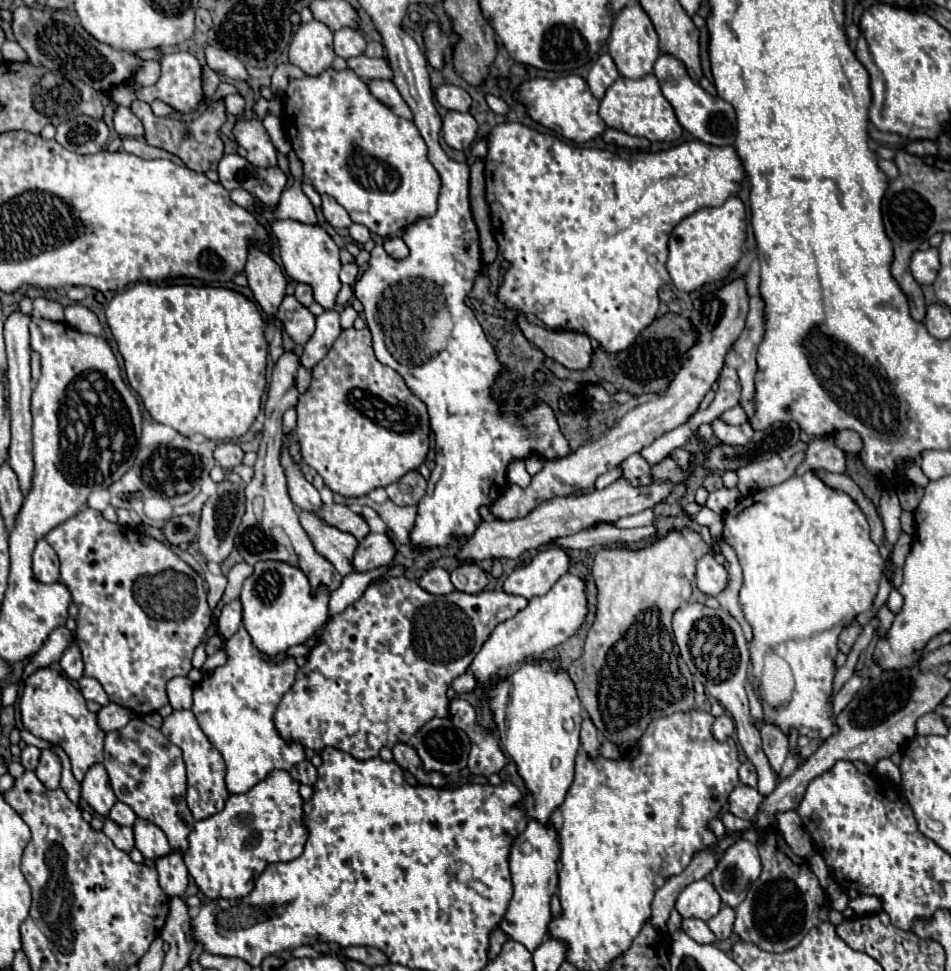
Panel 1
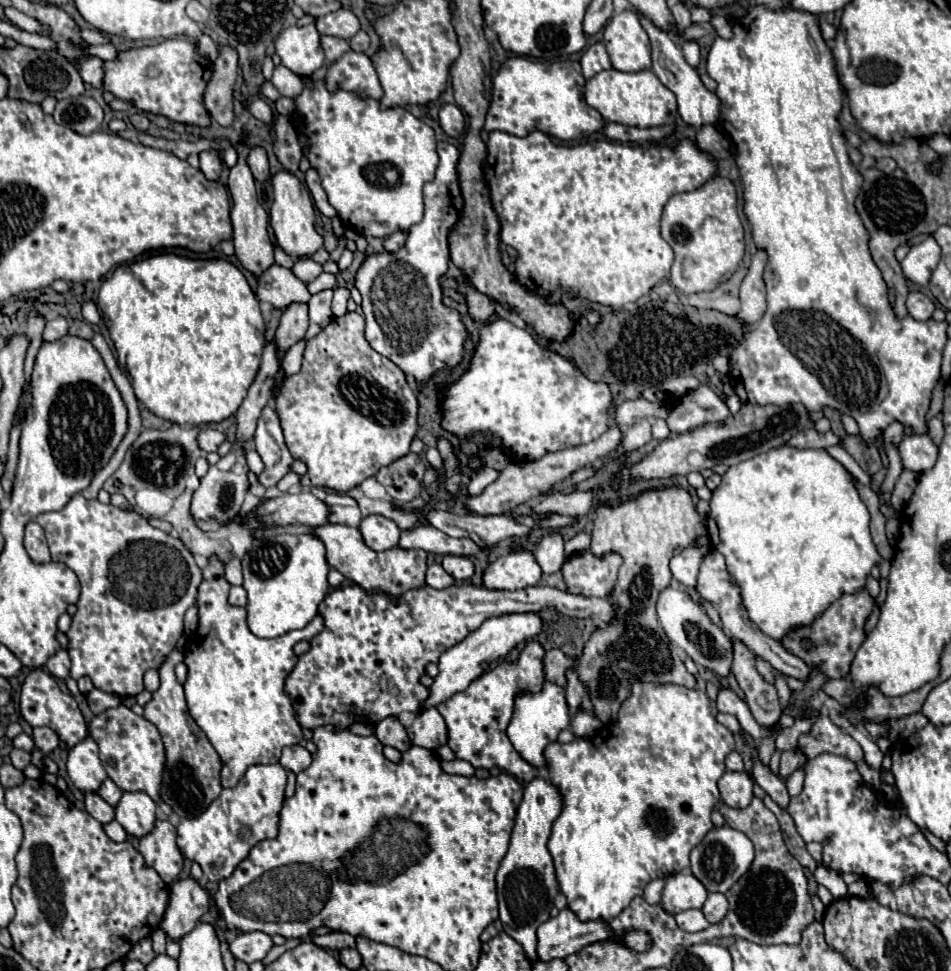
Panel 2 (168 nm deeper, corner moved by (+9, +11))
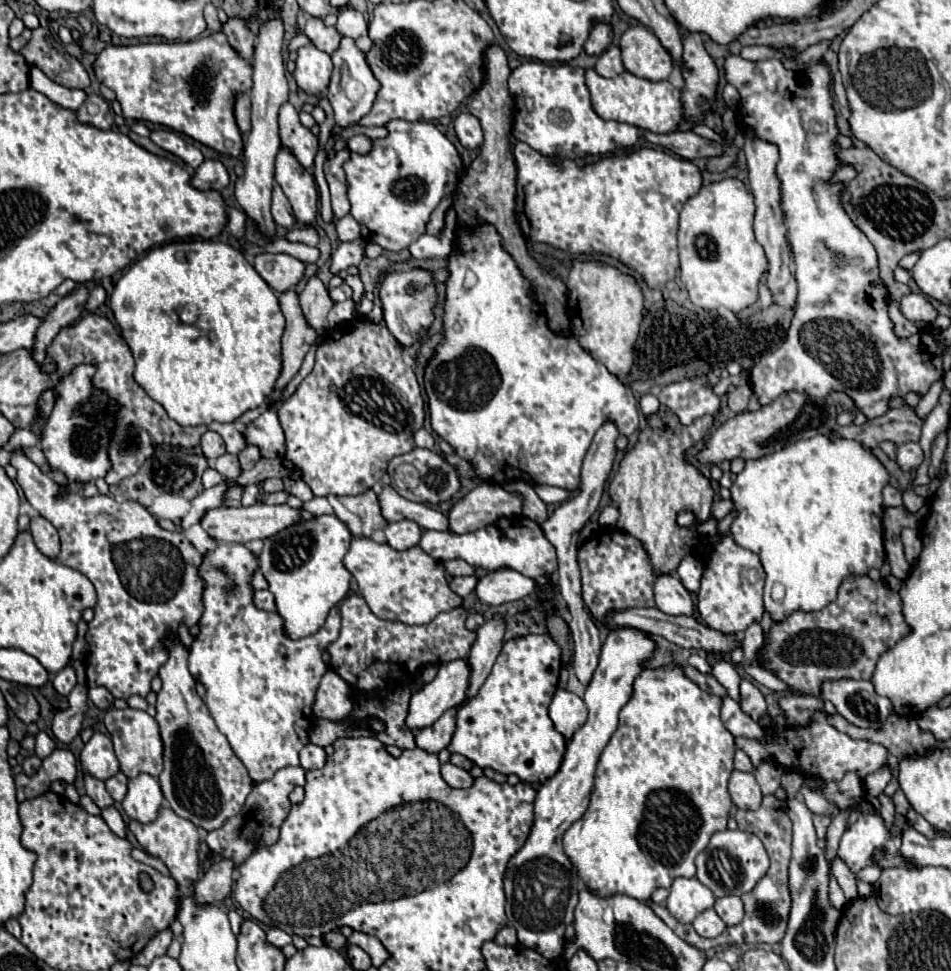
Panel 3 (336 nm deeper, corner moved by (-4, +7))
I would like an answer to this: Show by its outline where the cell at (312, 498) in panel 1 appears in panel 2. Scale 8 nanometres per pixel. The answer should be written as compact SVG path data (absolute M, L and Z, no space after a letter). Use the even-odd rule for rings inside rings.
M264 406L262 414L260 414L258 428L254 432L254 444L256 444L256 452L260 454L260 458L266 466L264 472L258 476L258 482L266 488L276 486L276 482L286 472L290 472L294 458L286 448L278 414L274 412L272 406Z

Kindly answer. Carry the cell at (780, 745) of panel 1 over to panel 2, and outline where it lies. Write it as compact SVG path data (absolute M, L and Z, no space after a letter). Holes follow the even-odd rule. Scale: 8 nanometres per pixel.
M732 638L734 662L732 674L738 680L738 686L746 694L746 702L760 726L774 726L782 714L776 688L766 682L756 670L756 654L750 652L740 640Z

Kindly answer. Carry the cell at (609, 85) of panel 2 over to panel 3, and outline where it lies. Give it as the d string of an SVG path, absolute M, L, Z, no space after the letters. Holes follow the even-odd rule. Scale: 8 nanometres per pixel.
M589 68L587 70L587 86L591 92L593 110L605 120L627 122L631 126L637 126L641 130L649 130L655 134L675 132L679 128L679 124L685 120L681 90L677 90L667 80L651 82L645 78L633 76L627 70L615 78L603 78L603 76L597 76L597 72Z

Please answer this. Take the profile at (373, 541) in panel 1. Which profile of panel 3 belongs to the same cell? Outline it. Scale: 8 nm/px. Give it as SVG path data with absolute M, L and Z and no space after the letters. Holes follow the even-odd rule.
M413 520L391 522L385 526L385 538L387 538L387 544L395 550L409 550L419 544L421 528Z

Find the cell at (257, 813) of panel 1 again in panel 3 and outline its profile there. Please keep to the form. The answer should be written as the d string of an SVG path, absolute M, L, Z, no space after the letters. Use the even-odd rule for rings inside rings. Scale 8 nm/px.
M301 766L295 768L281 768L271 780L259 782L253 786L251 794L245 800L243 810L237 816L231 816L221 828L211 830L205 838L209 850L213 856L223 856L227 860L231 860L235 864L235 868L239 864L243 864L253 852L257 852L261 846L271 846L279 840L279 828L283 824L283 820L287 818L289 810L291 810L291 802L289 802L289 792L295 786L303 786L305 784L305 770Z

